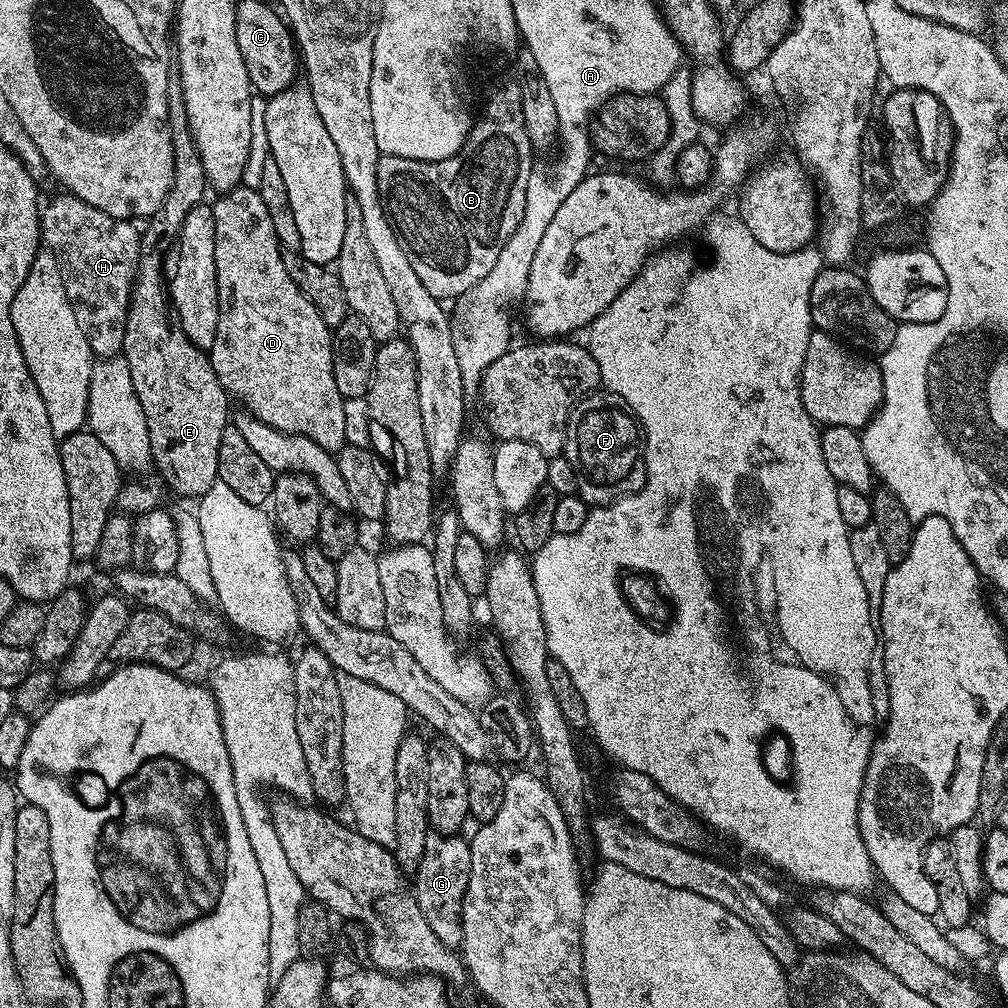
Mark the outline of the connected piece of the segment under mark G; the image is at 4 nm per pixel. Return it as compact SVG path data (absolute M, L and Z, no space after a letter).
M429 831L426 838L426 850L420 859L420 865L414 873L414 895L418 910L422 910L430 930L448 948L459 949L462 942L462 902L466 898L466 886L470 882L471 843L458 834L444 836L440 832Z

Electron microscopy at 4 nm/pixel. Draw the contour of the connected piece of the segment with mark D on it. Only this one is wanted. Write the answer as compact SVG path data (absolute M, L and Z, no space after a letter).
M237 186L215 198L217 199L216 204L211 205L211 210L214 214L214 270L218 274L218 302L220 305L218 306L218 330L214 334L214 346L208 352L208 360L212 363L214 374L218 374L218 382L229 397L235 403L237 400L240 403L239 407L248 411L255 420L266 422L266 426L270 426L274 430L302 434L313 442L318 442L318 446L322 446L322 450L335 454L346 444L346 410L344 409L345 398L342 394L338 394L338 386L334 384L333 329L328 328L326 322L322 322L322 314L318 314L314 302L310 302L310 298L306 298L306 294L302 294L302 290L296 285L294 278L290 278L290 274L286 274L282 245L280 239L274 234L274 222L270 222L270 210L266 206L266 202L262 202L259 191L254 188Z

